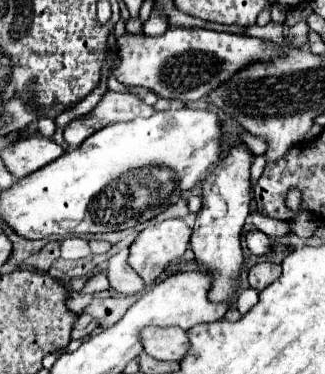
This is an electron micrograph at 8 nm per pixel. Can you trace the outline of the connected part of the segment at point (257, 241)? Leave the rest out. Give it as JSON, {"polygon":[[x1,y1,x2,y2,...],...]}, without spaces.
{"polygon":[[250,229,250,231,248,231,246,243,248,243,248,249,250,249,254,255,264,255,264,253,270,253,270,251,272,251,272,241,270,241,270,237,264,235,264,233,258,231,258,229]]}

